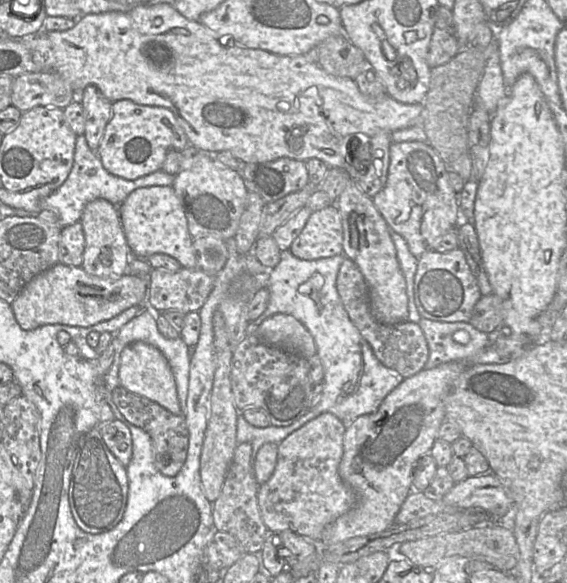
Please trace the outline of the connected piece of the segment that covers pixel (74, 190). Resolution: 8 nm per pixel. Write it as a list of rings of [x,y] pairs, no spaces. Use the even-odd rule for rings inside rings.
[[[78,135],[76,139],[74,163],[71,172],[63,184],[46,198],[40,201],[40,210],[52,210],[58,216],[58,224],[63,228],[80,221],[87,203],[102,198],[115,206],[119,206],[126,197],[135,189],[151,186],[172,186],[175,175],[158,170],[134,180],[127,180],[108,172],[98,153],[93,151],[84,135]]]

